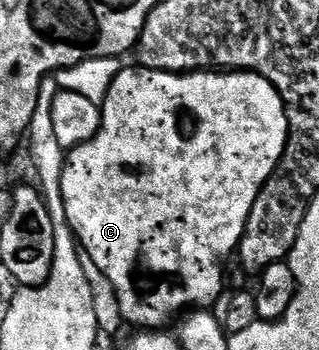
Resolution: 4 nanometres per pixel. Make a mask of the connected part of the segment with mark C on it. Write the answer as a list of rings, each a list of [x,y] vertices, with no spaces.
[[[141,66],[123,67],[120,74],[116,74],[116,78],[112,82],[112,86],[108,90],[106,99],[101,101],[102,124],[98,128],[98,132],[88,142],[84,142],[80,146],[69,149],[65,153],[65,164],[62,174],[62,194],[64,206],[67,210],[67,218],[70,223],[71,230],[77,237],[77,243],[80,245],[81,251],[87,252],[92,258],[92,262],[96,262],[96,266],[100,266],[100,270],[104,270],[104,278],[108,278],[108,282],[113,286],[114,293],[118,299],[120,306],[120,314],[123,321],[127,325],[135,324],[133,327],[138,330],[162,330],[167,327],[166,323],[177,317],[183,310],[206,310],[218,300],[218,295],[222,292],[222,263],[225,262],[226,256],[233,257],[235,255],[238,244],[242,240],[242,235],[246,229],[248,222],[248,214],[252,214],[252,206],[256,202],[256,198],[260,194],[260,190],[268,182],[268,178],[276,170],[276,166],[282,161],[282,155],[286,149],[286,143],[290,137],[290,127],[288,126],[288,114],[284,102],[280,98],[280,94],[276,90],[276,86],[272,86],[272,82],[268,82],[260,74],[255,72],[243,72],[241,70],[199,70],[197,72],[161,72],[160,70],[152,70]]]

